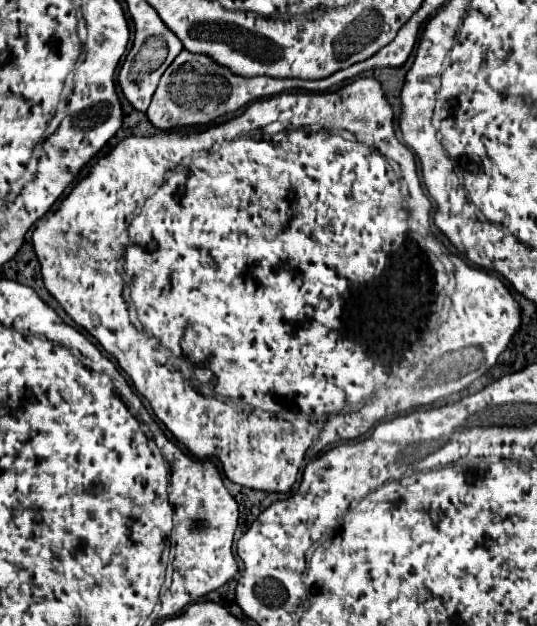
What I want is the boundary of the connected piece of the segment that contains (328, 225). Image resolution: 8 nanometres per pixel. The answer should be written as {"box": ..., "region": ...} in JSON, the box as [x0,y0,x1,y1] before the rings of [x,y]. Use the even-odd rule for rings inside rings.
{"box":[32,78,520,493],"region":[[[358,78],[358,80],[354,80],[354,82],[350,82],[350,84],[346,84],[346,86],[344,86],[344,88],[340,88],[340,90],[336,90],[336,92],[324,92],[324,94],[288,94],[288,92],[284,92],[284,94],[280,94],[280,96],[272,96],[272,98],[266,98],[266,100],[258,100],[258,102],[254,102],[254,104],[250,104],[250,106],[248,106],[248,108],[246,108],[246,110],[244,110],[244,112],[242,112],[242,114],[240,114],[240,116],[238,116],[238,118],[234,118],[234,120],[230,120],[230,122],[228,122],[228,121],[226,121],[226,122],[224,122],[224,123],[221,123],[221,124],[218,124],[218,125],[215,125],[215,126],[213,126],[213,127],[212,127],[212,126],[210,126],[210,127],[209,127],[209,128],[208,128],[208,127],[207,127],[207,128],[205,128],[205,129],[204,129],[204,130],[203,130],[203,129],[202,129],[202,130],[193,130],[193,131],[192,131],[192,130],[187,130],[187,131],[185,131],[185,132],[184,132],[184,131],[183,131],[183,130],[175,130],[175,131],[174,131],[174,130],[171,130],[171,131],[168,131],[168,134],[166,134],[166,132],[162,132],[162,134],[156,134],[156,136],[128,136],[128,138],[126,138],[126,140],[122,140],[122,142],[120,142],[120,144],[118,144],[118,146],[116,146],[116,148],[114,148],[114,150],[112,150],[112,152],[108,152],[108,154],[106,154],[106,156],[102,156],[102,158],[100,158],[100,160],[98,160],[98,162],[96,162],[96,164],[94,164],[94,166],[92,166],[92,170],[90,170],[90,174],[88,174],[88,176],[86,176],[86,178],[84,178],[84,180],[80,180],[80,182],[78,182],[78,184],[76,184],[76,186],[74,186],[74,190],[72,190],[72,192],[70,192],[70,194],[68,194],[68,196],[66,196],[66,198],[64,198],[64,200],[62,200],[62,206],[60,206],[60,210],[58,210],[58,212],[56,212],[56,214],[50,214],[50,216],[46,216],[46,218],[44,218],[44,220],[40,220],[40,222],[38,222],[38,224],[36,224],[36,228],[34,228],[34,232],[32,232],[32,246],[34,246],[34,254],[36,254],[36,258],[38,258],[38,262],[40,262],[40,270],[42,270],[42,280],[44,280],[44,286],[46,286],[46,288],[48,288],[48,292],[50,292],[50,294],[52,294],[52,296],[54,296],[54,298],[56,298],[56,300],[58,300],[58,302],[60,302],[60,304],[62,304],[62,308],[64,308],[64,310],[66,310],[66,312],[68,312],[68,314],[70,314],[70,318],[72,318],[72,320],[74,320],[74,322],[76,322],[76,324],[78,324],[78,326],[82,326],[82,328],[84,328],[84,330],[86,330],[86,332],[88,332],[88,334],[90,334],[90,336],[94,336],[94,338],[96,338],[96,340],[98,340],[98,342],[100,342],[100,346],[102,346],[102,348],[104,348],[104,350],[106,350],[106,352],[108,352],[108,354],[112,354],[112,356],[114,356],[114,358],[116,358],[116,362],[118,362],[118,364],[120,364],[120,368],[122,368],[122,370],[124,370],[124,372],[126,372],[126,374],[128,374],[128,376],[130,376],[130,380],[132,380],[132,384],[134,384],[134,388],[136,388],[136,392],[138,392],[138,394],[142,394],[142,396],[144,396],[144,398],[146,398],[146,400],[148,400],[148,404],[150,404],[150,406],[152,406],[152,410],[154,410],[154,414],[156,414],[156,418],[158,418],[158,420],[160,420],[160,422],[164,422],[164,426],[166,426],[166,428],[168,428],[168,430],[170,430],[170,432],[172,432],[172,436],[174,436],[174,438],[176,438],[176,440],[178,440],[178,442],[182,442],[182,444],[184,444],[184,446],[186,446],[186,448],[188,448],[188,450],[190,450],[190,452],[192,452],[192,454],[194,454],[194,456],[196,456],[196,458],[198,458],[198,460],[212,460],[212,458],[216,458],[216,460],[218,460],[218,462],[220,462],[220,464],[222,464],[222,470],[224,470],[224,474],[226,474],[226,476],[228,476],[228,478],[230,478],[230,480],[232,480],[232,482],[236,482],[236,484],[240,484],[240,486],[246,486],[246,488],[254,488],[254,490],[264,490],[264,492],[280,492],[280,493],[287,493],[287,492],[288,492],[288,490],[290,490],[290,488],[292,488],[292,484],[294,484],[294,482],[296,482],[296,474],[298,474],[298,470],[300,470],[300,468],[302,468],[302,466],[304,466],[304,462],[306,462],[306,460],[308,460],[308,452],[322,452],[322,450],[324,450],[324,448],[326,448],[326,446],[332,446],[332,444],[336,444],[336,442],[340,442],[340,440],[356,440],[356,438],[360,438],[360,436],[364,436],[364,434],[366,434],[366,432],[368,432],[368,430],[370,430],[370,428],[372,428],[372,426],[374,426],[374,424],[376,424],[376,422],[378,422],[378,420],[382,420],[382,418],[388,418],[388,416],[394,416],[394,414],[402,414],[402,412],[408,412],[408,410],[414,410],[414,408],[420,408],[420,406],[428,406],[428,404],[432,404],[432,402],[436,402],[436,400],[438,400],[438,398],[446,398],[446,396],[450,396],[450,394],[454,394],[454,392],[460,392],[460,390],[464,390],[464,388],[466,388],[466,386],[470,386],[470,384],[472,384],[472,382],[474,382],[474,380],[476,380],[476,378],[480,378],[480,376],[482,376],[482,374],[484,374],[484,372],[488,372],[488,370],[490,370],[490,368],[492,368],[492,366],[494,366],[494,364],[496,364],[496,358],[498,358],[498,356],[500,356],[500,354],[502,354],[502,352],[504,352],[504,348],[506,348],[506,346],[508,346],[508,342],[510,342],[510,340],[512,340],[512,336],[514,336],[514,332],[516,332],[516,330],[518,330],[518,326],[520,326],[520,310],[518,310],[518,306],[516,306],[516,302],[514,302],[514,298],[512,298],[512,294],[510,294],[510,292],[508,292],[508,288],[506,288],[506,286],[504,286],[504,284],[502,284],[502,280],[500,280],[500,278],[492,278],[492,276],[490,276],[490,274],[486,274],[486,272],[484,272],[484,270],[480,270],[480,268],[476,268],[476,266],[472,266],[472,264],[466,264],[466,262],[464,262],[464,260],[462,260],[462,258],[458,258],[458,256],[452,256],[452,260],[454,260],[454,276],[456,276],[456,290],[454,290],[454,293],[453,293],[453,294],[452,294],[452,296],[451,296],[451,297],[449,297],[449,301],[450,301],[450,308],[448,308],[448,307],[447,307],[447,308],[445,308],[445,307],[444,307],[444,308],[440,308],[440,310],[439,310],[439,308],[435,308],[435,309],[434,309],[434,310],[433,310],[433,311],[432,311],[432,312],[431,312],[431,314],[430,314],[430,306],[432,306],[432,304],[434,304],[434,303],[435,303],[435,302],[437,302],[437,298],[436,298],[436,290],[438,290],[438,288],[436,288],[436,282],[434,282],[434,274],[432,274],[432,268],[430,268],[430,264],[429,264],[429,262],[428,262],[428,260],[426,260],[426,258],[424,258],[424,254],[422,254],[422,252],[420,252],[420,250],[418,250],[418,246],[416,246],[416,244],[414,244],[414,242],[412,242],[412,240],[413,240],[413,234],[412,234],[412,231],[418,231],[418,229],[430,229],[430,228],[431,228],[431,225],[430,225],[430,224],[431,224],[431,223],[432,223],[432,219],[431,219],[431,211],[430,211],[430,210],[431,210],[431,208],[432,208],[432,204],[431,204],[431,201],[430,201],[430,200],[428,200],[428,198],[426,198],[426,194],[424,194],[424,190],[422,190],[422,186],[420,186],[420,180],[418,180],[418,172],[416,172],[416,164],[414,164],[414,154],[412,154],[412,152],[410,152],[410,150],[408,150],[408,148],[406,148],[406,146],[404,146],[404,144],[400,144],[400,142],[398,142],[398,138],[396,138],[396,132],[394,132],[394,122],[392,122],[392,120],[394,120],[394,116],[392,116],[392,106],[390,106],[390,104],[388,104],[388,100],[386,100],[386,98],[384,98],[384,92],[382,92],[382,86],[380,86],[380,82],[378,82],[378,80],[374,80],[374,78]],[[272,122],[280,122],[280,124],[282,124],[282,126],[284,126],[284,128],[286,128],[286,126],[294,126],[294,128],[298,128],[298,130],[292,130],[292,128],[290,128],[290,130],[280,130],[280,132],[278,132],[278,134],[266,134],[266,132],[262,132],[262,130],[260,130],[260,128],[264,128],[264,126],[266,126],[266,124],[272,124]],[[306,126],[320,126],[320,128],[322,128],[322,130],[328,130],[328,132],[316,132],[316,130],[312,130],[312,128],[306,128]],[[338,130],[348,130],[348,132],[352,132],[352,134],[354,134],[354,136],[356,136],[356,140],[358,140],[358,142],[354,142],[354,136],[352,136],[352,134],[348,134],[348,136],[346,136],[346,134],[344,134],[344,136],[334,136],[334,134],[330,134],[330,132],[338,132]],[[196,140],[200,140],[200,148],[194,148],[194,142],[196,142]],[[199,154],[200,154],[200,156],[198,156],[198,158],[194,158],[194,160],[192,160],[192,162],[190,162],[190,164],[188,164],[188,166],[186,166],[186,168],[180,168],[180,166],[181,166],[181,165],[182,165],[182,161],[183,161],[183,160],[190,160],[190,159],[192,159],[192,156],[196,156],[196,155],[199,155]],[[128,222],[130,222],[130,228],[128,228],[128,236],[130,236],[130,244],[128,244],[128,246],[126,246],[126,244],[124,244],[124,238],[122,238],[122,234],[124,234],[124,232],[126,232],[126,224],[128,224]],[[394,256],[398,256],[398,270],[390,270],[390,278],[386,278],[386,276],[384,276],[384,274],[386,274],[386,270],[388,270],[388,268],[390,268],[390,264],[392,264],[392,258],[394,258]],[[126,280],[128,280],[128,284],[130,284],[130,298],[132,298],[132,302],[134,302],[134,306],[136,306],[136,308],[138,308],[138,316],[140,316],[140,322],[142,322],[142,326],[144,326],[144,328],[146,328],[146,332],[144,332],[144,330],[140,330],[140,328],[136,328],[136,326],[134,326],[134,324],[132,324],[132,322],[130,322],[130,318],[128,318],[128,304],[126,304],[126,300],[124,300],[124,296],[122,296],[122,292],[124,292],[124,284],[126,284]],[[118,326],[120,326],[120,350],[118,350],[118,346],[114,346],[114,342],[118,342]],[[146,334],[148,334],[148,336],[156,336],[156,338],[158,338],[158,340],[160,340],[160,344],[162,344],[162,346],[164,346],[164,348],[168,348],[168,350],[142,350],[142,342],[146,342]],[[400,336],[406,336],[406,338],[408,338],[408,340],[406,340],[406,342],[408,342],[408,344],[406,344],[406,346],[400,346],[400,344],[398,344],[398,342],[400,342]]]}

